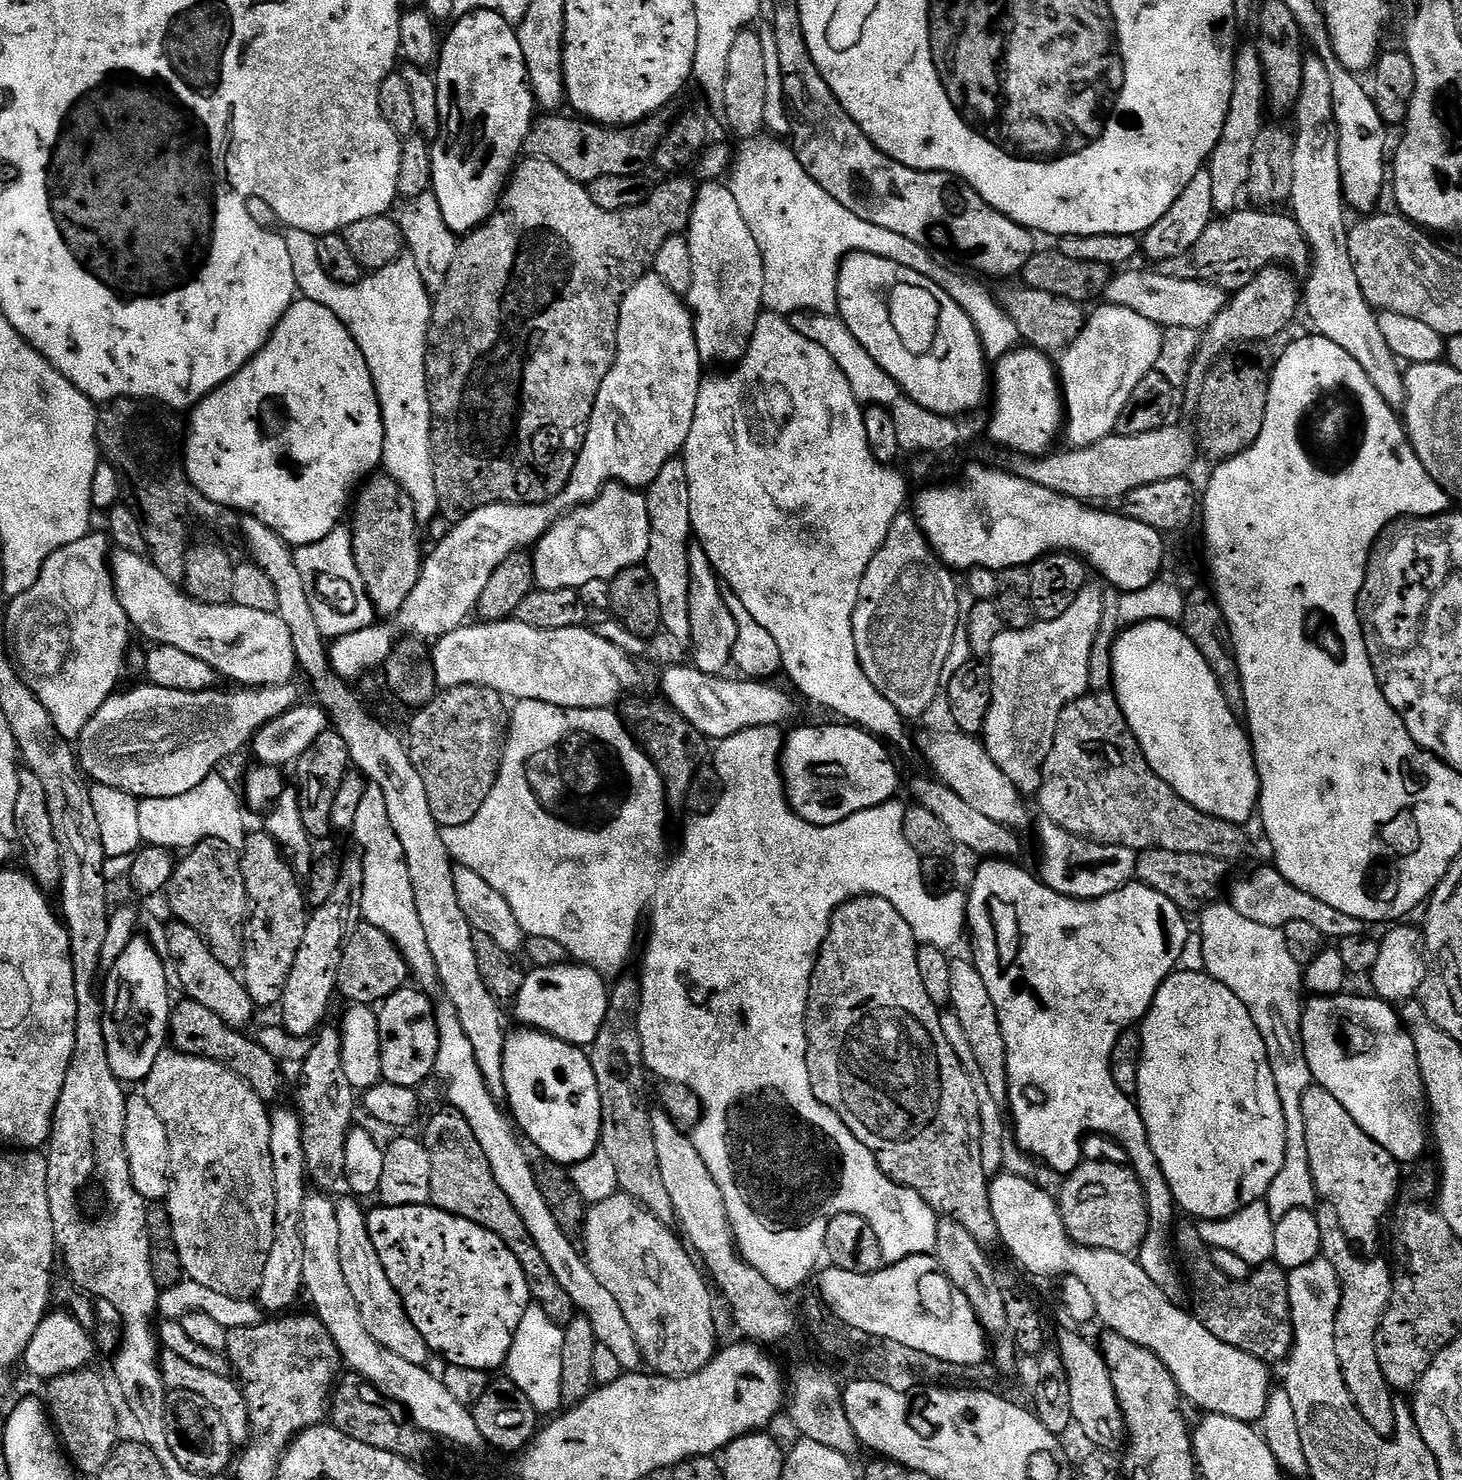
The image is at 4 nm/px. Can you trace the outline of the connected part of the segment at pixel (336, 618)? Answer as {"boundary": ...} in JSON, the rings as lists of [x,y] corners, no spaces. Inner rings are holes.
{"boundary":[[[341,526],[334,529],[322,542],[307,544],[295,549],[296,565],[303,574],[305,580],[315,581],[315,576],[329,576],[332,580],[344,580],[346,587],[352,591],[352,609],[349,612],[339,612],[328,604],[313,603],[314,618],[318,622],[318,630],[322,630],[325,638],[335,638],[346,632],[357,632],[369,627],[377,619],[378,613],[370,602],[366,586],[362,582],[362,574],[358,574],[358,566],[354,562],[354,550],[352,549],[352,534],[347,527]]]}

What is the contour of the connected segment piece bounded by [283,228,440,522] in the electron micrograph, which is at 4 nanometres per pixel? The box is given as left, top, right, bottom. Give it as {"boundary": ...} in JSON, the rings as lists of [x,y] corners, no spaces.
{"boundary":[[[288,228],[283,233],[290,250],[292,276],[299,295],[326,306],[350,330],[358,350],[370,366],[384,423],[383,467],[404,488],[416,507],[421,522],[437,519],[440,503],[434,486],[432,461],[432,411],[426,382],[428,324],[432,321],[432,301],[417,267],[408,254],[401,254],[392,264],[375,269],[357,284],[334,282],[318,262],[317,237],[306,230]]]}

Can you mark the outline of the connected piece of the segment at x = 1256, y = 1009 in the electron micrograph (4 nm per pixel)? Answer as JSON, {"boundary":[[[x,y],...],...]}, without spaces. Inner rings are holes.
{"boundary":[[[1231,903],[1209,904],[1199,913],[1202,938],[1204,971],[1222,986],[1234,990],[1242,998],[1242,1006],[1250,1010],[1262,1042],[1266,1042],[1266,1054],[1270,1058],[1270,1070],[1274,1070],[1274,1086],[1278,1086],[1278,1098],[1282,1098],[1282,1114],[1286,1114],[1286,1158],[1282,1170],[1270,1182],[1266,1197],[1270,1218],[1275,1221],[1286,1218],[1292,1210],[1315,1209],[1318,1204],[1314,1178],[1310,1174],[1310,1154],[1306,1154],[1306,1126],[1302,1118],[1302,1094],[1313,1084],[1310,1066],[1306,1062],[1304,1045],[1300,1043],[1300,1019],[1304,1004],[1300,1000],[1304,988],[1302,965],[1294,962],[1290,950],[1286,950],[1286,938],[1282,928],[1262,926],[1242,918]]]}

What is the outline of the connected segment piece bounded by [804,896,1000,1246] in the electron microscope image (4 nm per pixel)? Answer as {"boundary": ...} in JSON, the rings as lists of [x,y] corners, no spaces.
{"boundary":[[[856,896],[836,909],[820,952],[816,955],[816,965],[810,978],[810,994],[804,1023],[804,1033],[808,1043],[806,1066],[810,1070],[810,1086],[814,1090],[814,1098],[818,1098],[822,1106],[834,1110],[838,1118],[846,1122],[850,1134],[854,1134],[854,1138],[858,1138],[858,1142],[862,1142],[862,1146],[866,1146],[866,1150],[874,1154],[880,1169],[894,1183],[914,1190],[941,1217],[958,1222],[974,1238],[974,1242],[983,1246],[990,1246],[990,1244],[996,1246],[1000,1244],[1000,1235],[998,1222],[994,1222],[994,1214],[990,1210],[988,1194],[990,1178],[986,1170],[982,1170],[982,1122],[978,1114],[978,1094],[974,1094],[974,1086],[970,1086],[970,1078],[966,1070],[962,1070],[954,1050],[950,1050],[942,1034],[941,1009],[934,1002],[930,1002],[930,997],[926,995],[926,990],[922,987],[922,977],[918,975],[917,947],[916,939],[906,918],[902,918],[902,914],[898,914],[898,910],[894,910],[894,906],[886,902],[886,898]]]}

